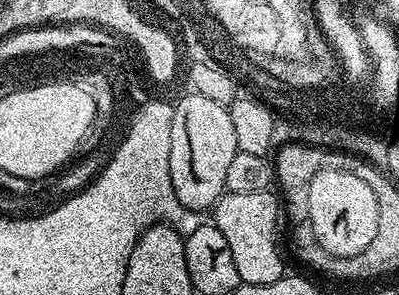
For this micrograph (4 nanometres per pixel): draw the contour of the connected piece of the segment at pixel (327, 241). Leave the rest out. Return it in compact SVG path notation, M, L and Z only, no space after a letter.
M329 170L316 174L309 190L309 210L316 240L336 257L352 257L364 253L377 235L378 198L365 181L353 173Z

